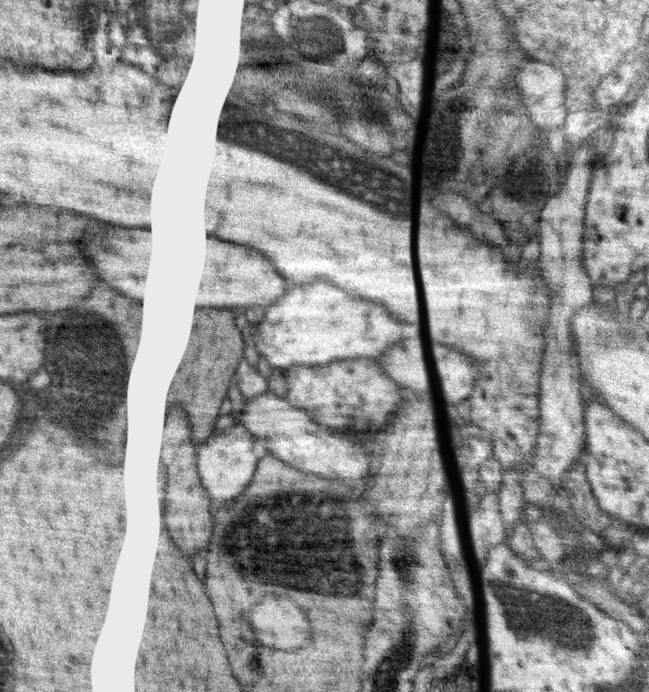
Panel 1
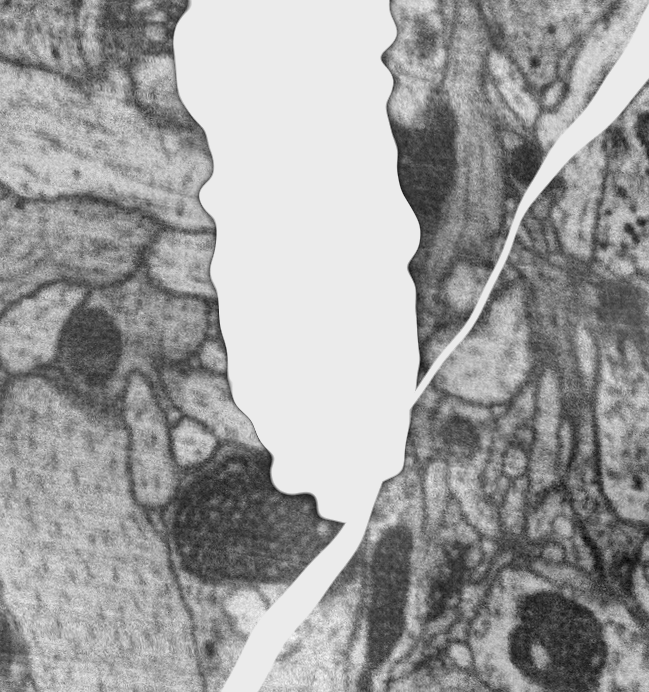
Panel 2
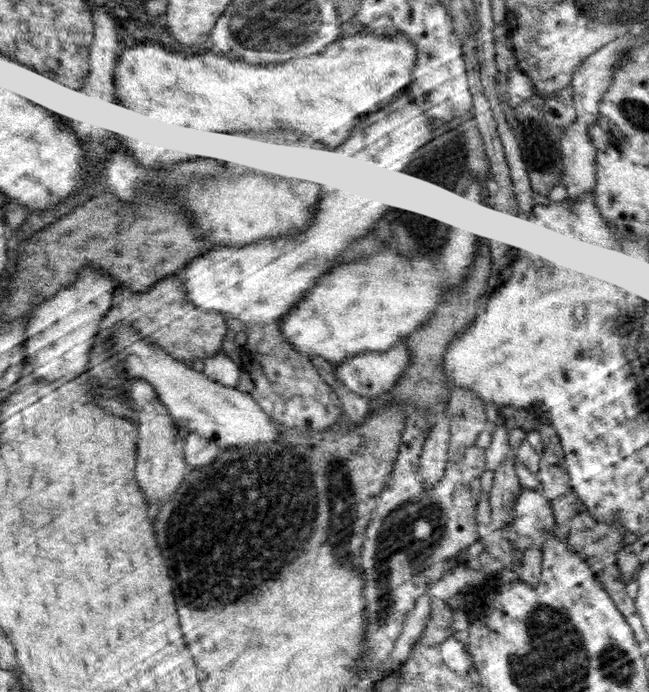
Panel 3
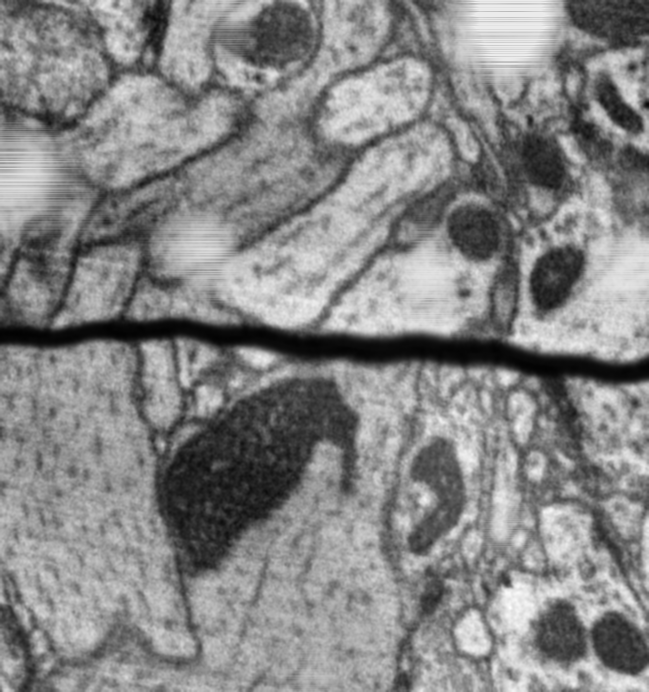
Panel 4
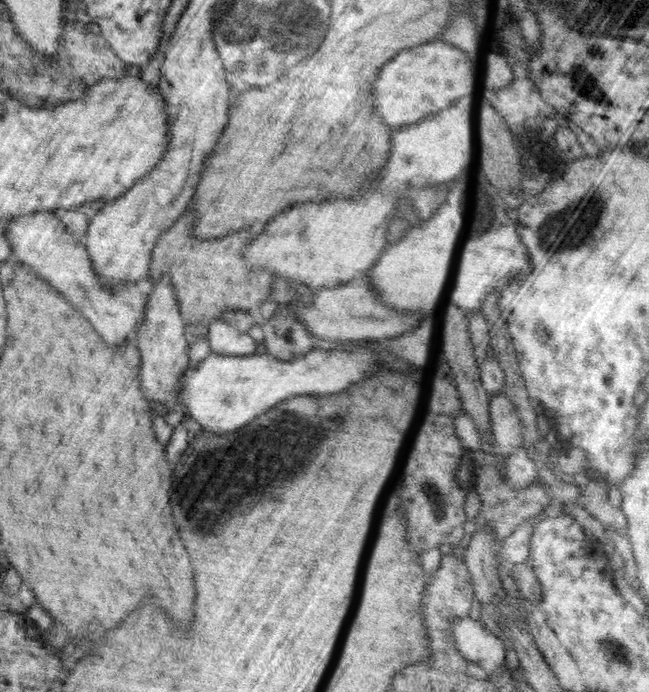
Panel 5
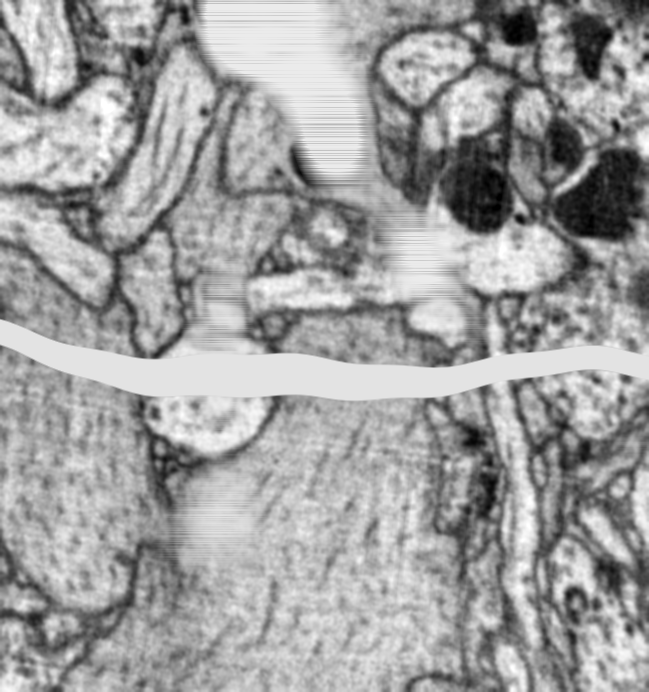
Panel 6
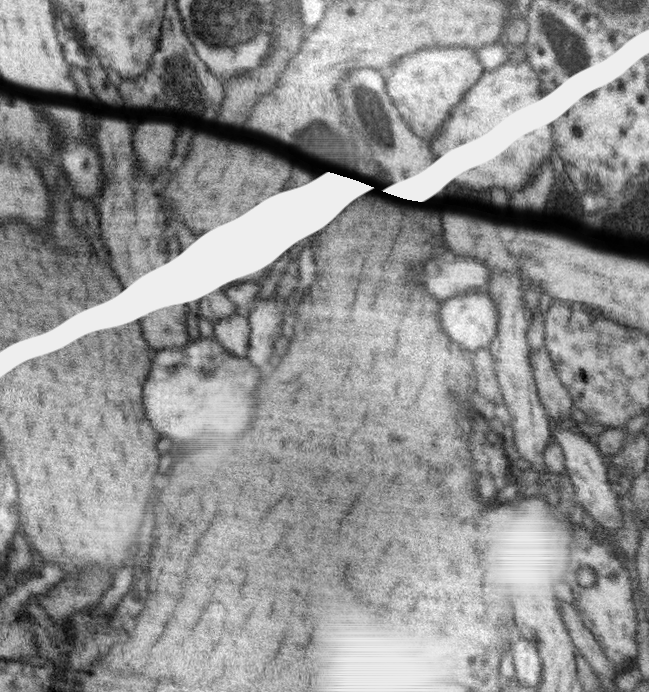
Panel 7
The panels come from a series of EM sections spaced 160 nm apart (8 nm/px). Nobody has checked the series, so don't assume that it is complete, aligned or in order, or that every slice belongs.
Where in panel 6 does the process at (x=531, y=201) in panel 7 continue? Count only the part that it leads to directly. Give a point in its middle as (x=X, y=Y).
(x=532, y=107)

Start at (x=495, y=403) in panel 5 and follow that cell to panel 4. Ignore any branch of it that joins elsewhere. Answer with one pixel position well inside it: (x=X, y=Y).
(x=522, y=409)

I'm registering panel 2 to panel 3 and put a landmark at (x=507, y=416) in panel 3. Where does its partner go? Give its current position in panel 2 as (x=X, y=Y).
(x=524, y=407)

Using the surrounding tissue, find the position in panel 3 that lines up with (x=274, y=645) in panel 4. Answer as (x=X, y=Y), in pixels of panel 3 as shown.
(x=268, y=669)

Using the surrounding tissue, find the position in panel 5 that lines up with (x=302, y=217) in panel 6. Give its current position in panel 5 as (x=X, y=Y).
(x=313, y=237)

